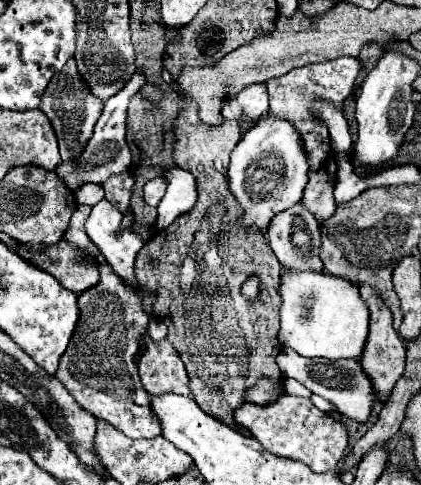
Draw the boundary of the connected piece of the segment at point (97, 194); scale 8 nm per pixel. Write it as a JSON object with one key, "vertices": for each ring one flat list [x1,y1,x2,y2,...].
{"vertices":[[85,184,83,188,79,188,75,192,75,196,77,196,79,204,87,204,87,206,93,206,93,204,97,204,97,202,101,202,105,198,103,188,97,186,97,184]]}

